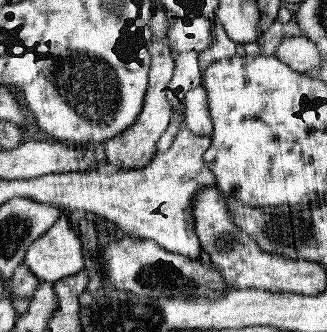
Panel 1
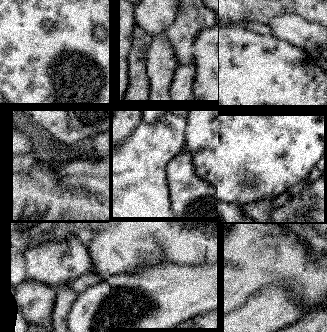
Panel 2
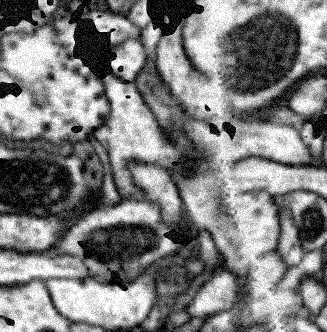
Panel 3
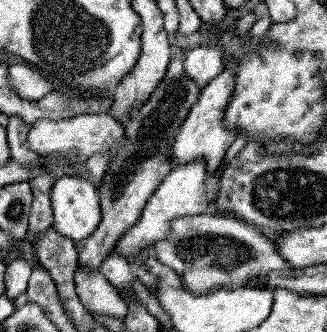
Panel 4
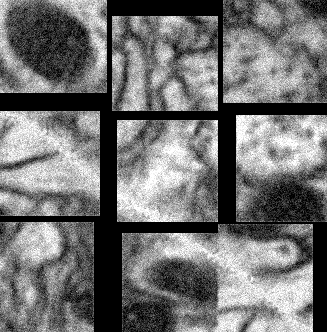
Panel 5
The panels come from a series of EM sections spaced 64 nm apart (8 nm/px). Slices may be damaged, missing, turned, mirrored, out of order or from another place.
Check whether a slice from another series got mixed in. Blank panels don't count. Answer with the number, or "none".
none

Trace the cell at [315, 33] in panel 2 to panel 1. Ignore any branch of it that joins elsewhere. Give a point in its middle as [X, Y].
[298, 54]

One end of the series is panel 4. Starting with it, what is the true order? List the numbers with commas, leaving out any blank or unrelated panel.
4, 3, 5, 1, 2

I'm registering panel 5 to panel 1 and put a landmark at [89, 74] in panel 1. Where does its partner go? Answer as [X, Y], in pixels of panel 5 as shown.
[61, 40]

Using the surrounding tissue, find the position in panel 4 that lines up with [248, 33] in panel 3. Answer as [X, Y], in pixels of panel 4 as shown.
[83, 24]

